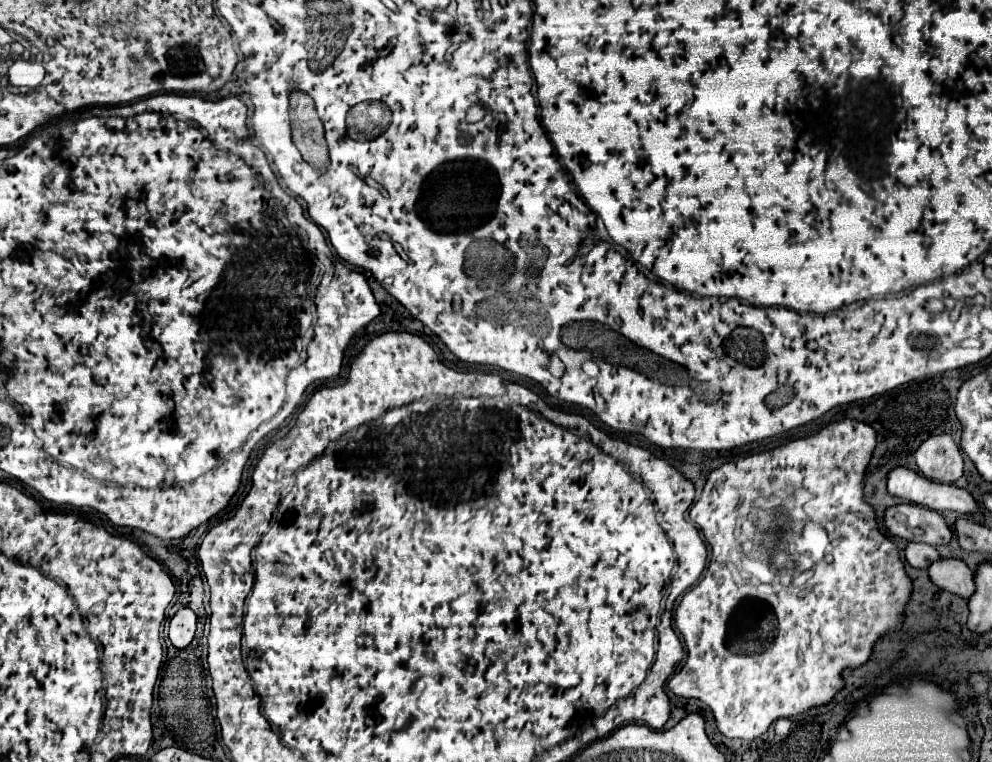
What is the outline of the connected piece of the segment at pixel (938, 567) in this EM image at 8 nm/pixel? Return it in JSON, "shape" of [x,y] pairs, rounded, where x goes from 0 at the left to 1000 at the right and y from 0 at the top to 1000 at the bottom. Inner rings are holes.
{"shape":[[[948,735],[935,745],[935,753],[944,769],[948,769],[950,774],[956,774],[960,780],[966,780],[974,787],[984,777],[982,751],[972,738]]]}

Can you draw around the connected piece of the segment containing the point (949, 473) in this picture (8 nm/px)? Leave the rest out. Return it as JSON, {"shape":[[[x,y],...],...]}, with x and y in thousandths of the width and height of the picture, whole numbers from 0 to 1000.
{"shape":[[[956,570],[938,572],[933,580],[927,583],[921,601],[929,625],[940,633],[960,635],[972,622],[970,596]]]}

